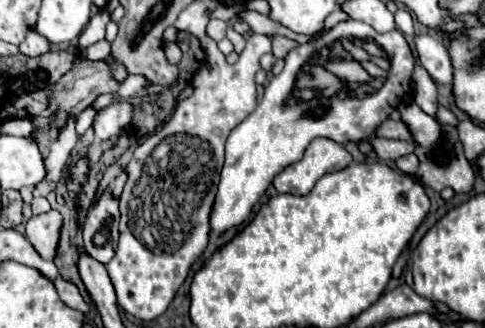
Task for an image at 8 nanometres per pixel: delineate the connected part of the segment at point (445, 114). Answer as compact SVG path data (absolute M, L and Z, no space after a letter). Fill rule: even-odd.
M437 104L435 118L439 120L439 124L441 124L441 126L457 126L457 124L459 124L457 116L455 116L451 110L447 110L445 106L441 106L441 104Z

